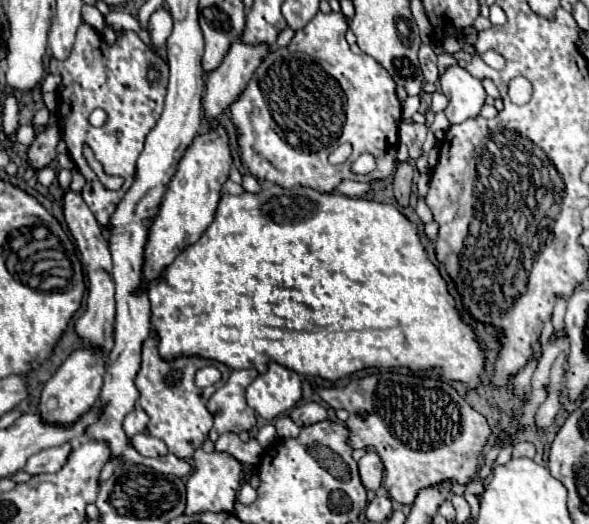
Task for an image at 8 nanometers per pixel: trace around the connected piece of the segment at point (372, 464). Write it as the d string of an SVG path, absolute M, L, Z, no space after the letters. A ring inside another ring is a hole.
M367 451L365 457L359 459L359 475L361 483L369 491L377 491L383 481L383 461L375 451Z

